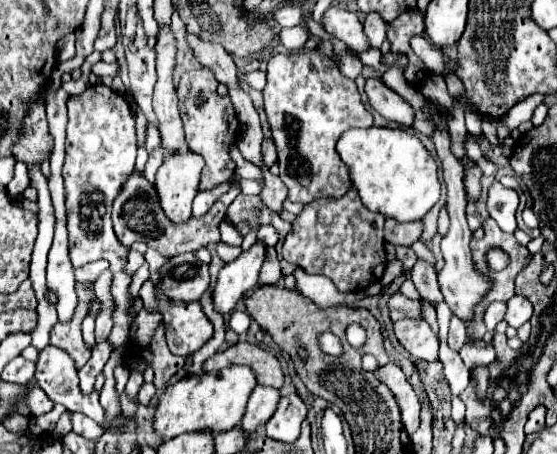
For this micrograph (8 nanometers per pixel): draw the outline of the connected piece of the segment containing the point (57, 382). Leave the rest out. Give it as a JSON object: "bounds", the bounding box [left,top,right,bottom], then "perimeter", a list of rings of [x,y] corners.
{"bounds":[36,345,104,423],"perimeter":[[[46,345],[36,361],[36,379],[38,385],[44,389],[44,393],[54,401],[54,403],[62,403],[66,409],[70,411],[80,411],[84,415],[88,415],[90,419],[94,419],[96,423],[104,421],[104,409],[98,403],[98,391],[94,389],[90,395],[84,395],[78,387],[78,369],[74,365],[74,359],[60,347],[54,345]]]}

